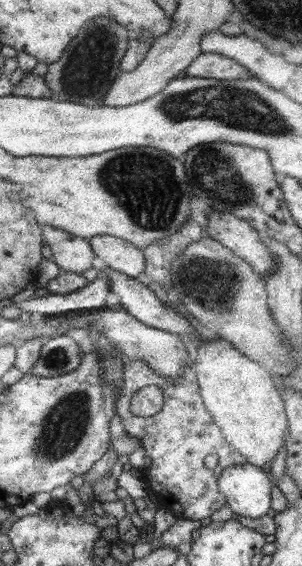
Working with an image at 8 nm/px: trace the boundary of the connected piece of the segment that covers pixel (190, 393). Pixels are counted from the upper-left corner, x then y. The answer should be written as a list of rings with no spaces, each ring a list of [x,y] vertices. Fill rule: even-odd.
[[[124,356],[124,361],[123,383],[116,399],[116,413],[122,418],[127,435],[136,437],[144,453],[151,459],[142,476],[147,489],[156,497],[158,507],[172,511],[177,519],[195,521],[209,517],[213,511],[226,504],[224,494],[218,489],[218,475],[225,468],[242,464],[246,458],[222,436],[217,423],[202,402],[201,387],[191,368],[191,360],[184,363],[182,375],[178,379],[155,373],[144,361],[128,359],[127,356]],[[147,385],[155,385],[161,389],[162,408],[159,413],[149,417],[131,415],[131,398]],[[210,453],[215,453],[218,457],[214,469],[207,469],[203,464],[205,455]]]

